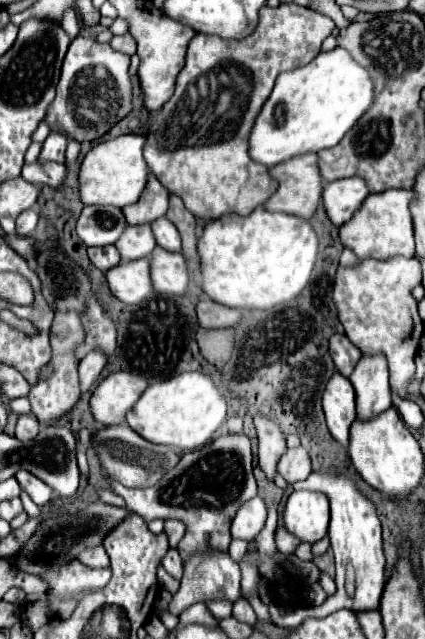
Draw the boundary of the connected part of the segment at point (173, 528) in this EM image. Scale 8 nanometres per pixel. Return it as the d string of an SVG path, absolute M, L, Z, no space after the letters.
M166 520L166 534L168 534L168 540L170 540L170 546L172 548L176 548L178 546L178 542L182 540L182 536L186 534L186 526L184 526L184 522L180 522L180 520Z

